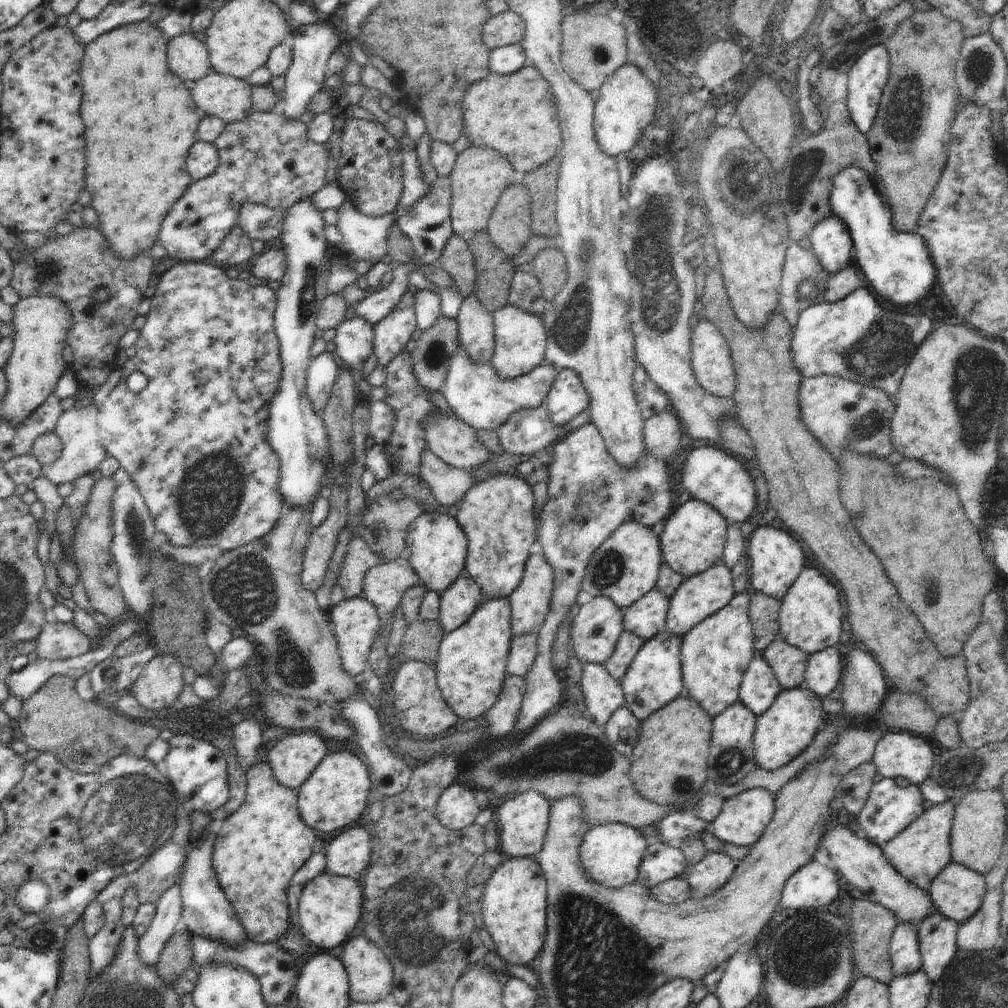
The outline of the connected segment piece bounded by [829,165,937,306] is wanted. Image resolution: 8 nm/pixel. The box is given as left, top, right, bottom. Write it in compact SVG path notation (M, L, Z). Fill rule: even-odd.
M854 165L844 168L833 178L829 198L831 212L848 227L856 250L853 262L860 266L870 286L892 303L900 306L915 304L933 286L936 268L922 236L894 228L891 206L876 185L864 169Z

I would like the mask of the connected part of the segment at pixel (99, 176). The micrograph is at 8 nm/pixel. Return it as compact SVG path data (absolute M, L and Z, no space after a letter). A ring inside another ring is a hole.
M144 19L140 22L119 26L110 32L98 35L96 40L87 44L85 55L81 62L81 79L84 96L82 96L80 112L82 112L82 120L86 124L86 162L88 162L88 166L86 166L86 184L88 184L86 190L90 194L96 194L96 196L92 196L92 206L96 208L96 212L100 216L102 232L110 240L110 248L119 257L126 260L136 256L138 253L150 250L152 244L158 240L158 232L160 232L162 220L166 218L166 214L170 212L170 208L174 206L174 202L193 183L192 176L190 176L189 172L186 172L186 156L188 156L188 150L192 148L192 144L197 141L194 140L194 134L196 134L199 122L204 118L205 114L194 104L194 100L190 96L190 90L184 86L184 82L168 70L168 64L166 64L166 46L168 46L171 40L155 23L151 23L149 19ZM150 100L156 100L156 104L150 106L150 110L140 110L140 108L148 108L146 104L150 104Z

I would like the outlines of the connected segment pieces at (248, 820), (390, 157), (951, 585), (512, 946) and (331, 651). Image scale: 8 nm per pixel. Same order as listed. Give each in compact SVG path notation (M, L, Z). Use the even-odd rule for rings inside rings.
M268 763L252 765L245 775L247 787L243 803L225 818L215 835L212 862L219 885L242 923L247 938L257 943L276 943L290 926L289 902L286 902L288 884L314 852L314 842L319 834L301 819L297 805L299 789L283 787L274 778Z
M350 118L341 137L337 160L338 184L347 199L365 215L381 217L398 210L403 193L403 158L399 142L386 131L380 120Z
M852 452L846 460L848 462L840 462L840 500L850 512L854 526L862 534L864 542L872 548L872 552L880 558L888 578L898 588L900 598L910 610L914 610L918 620L924 624L925 631L938 652L943 657L962 653L966 641L980 622L985 596L996 587L998 568L990 560L990 554L977 526L966 516L959 494L953 486L940 479L920 477L906 481L896 478L895 466L885 463L883 459L874 460L867 455L856 456ZM906 578L914 578L912 582L920 584L902 584L906 582Z
M510 857L504 861L486 883L481 913L483 926L486 926L496 946L495 954L508 965L518 964L518 966L528 967L528 964L542 950L547 933L547 882L540 865L532 857Z
M295 506L270 529L269 533L253 540L247 545L224 552L215 561L210 572L202 578L201 590L212 622L226 624L231 630L244 630L248 636L254 636L258 644L270 651L265 683L268 689L274 689L297 699L316 699L321 703L340 706L356 695L356 683L342 668L341 658L333 626L326 619L325 611L316 602L316 593L301 583L305 550L313 531L311 512L313 506Z

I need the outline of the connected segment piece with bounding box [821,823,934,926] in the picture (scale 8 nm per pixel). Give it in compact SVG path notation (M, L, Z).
M832 823L821 840L821 846L829 852L829 857L842 874L843 879L864 892L864 896L868 896L870 901L894 911L898 924L910 923L918 926L931 915L930 908L934 904L929 891L906 880L906 877L888 862L884 856L883 847L872 844L866 838L857 837L856 833L848 830L845 825L835 826Z

